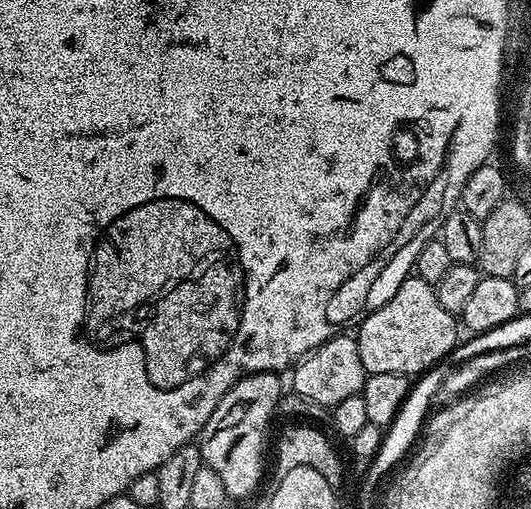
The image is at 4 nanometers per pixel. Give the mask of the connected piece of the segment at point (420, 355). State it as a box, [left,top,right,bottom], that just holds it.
[355,274,458,378]

